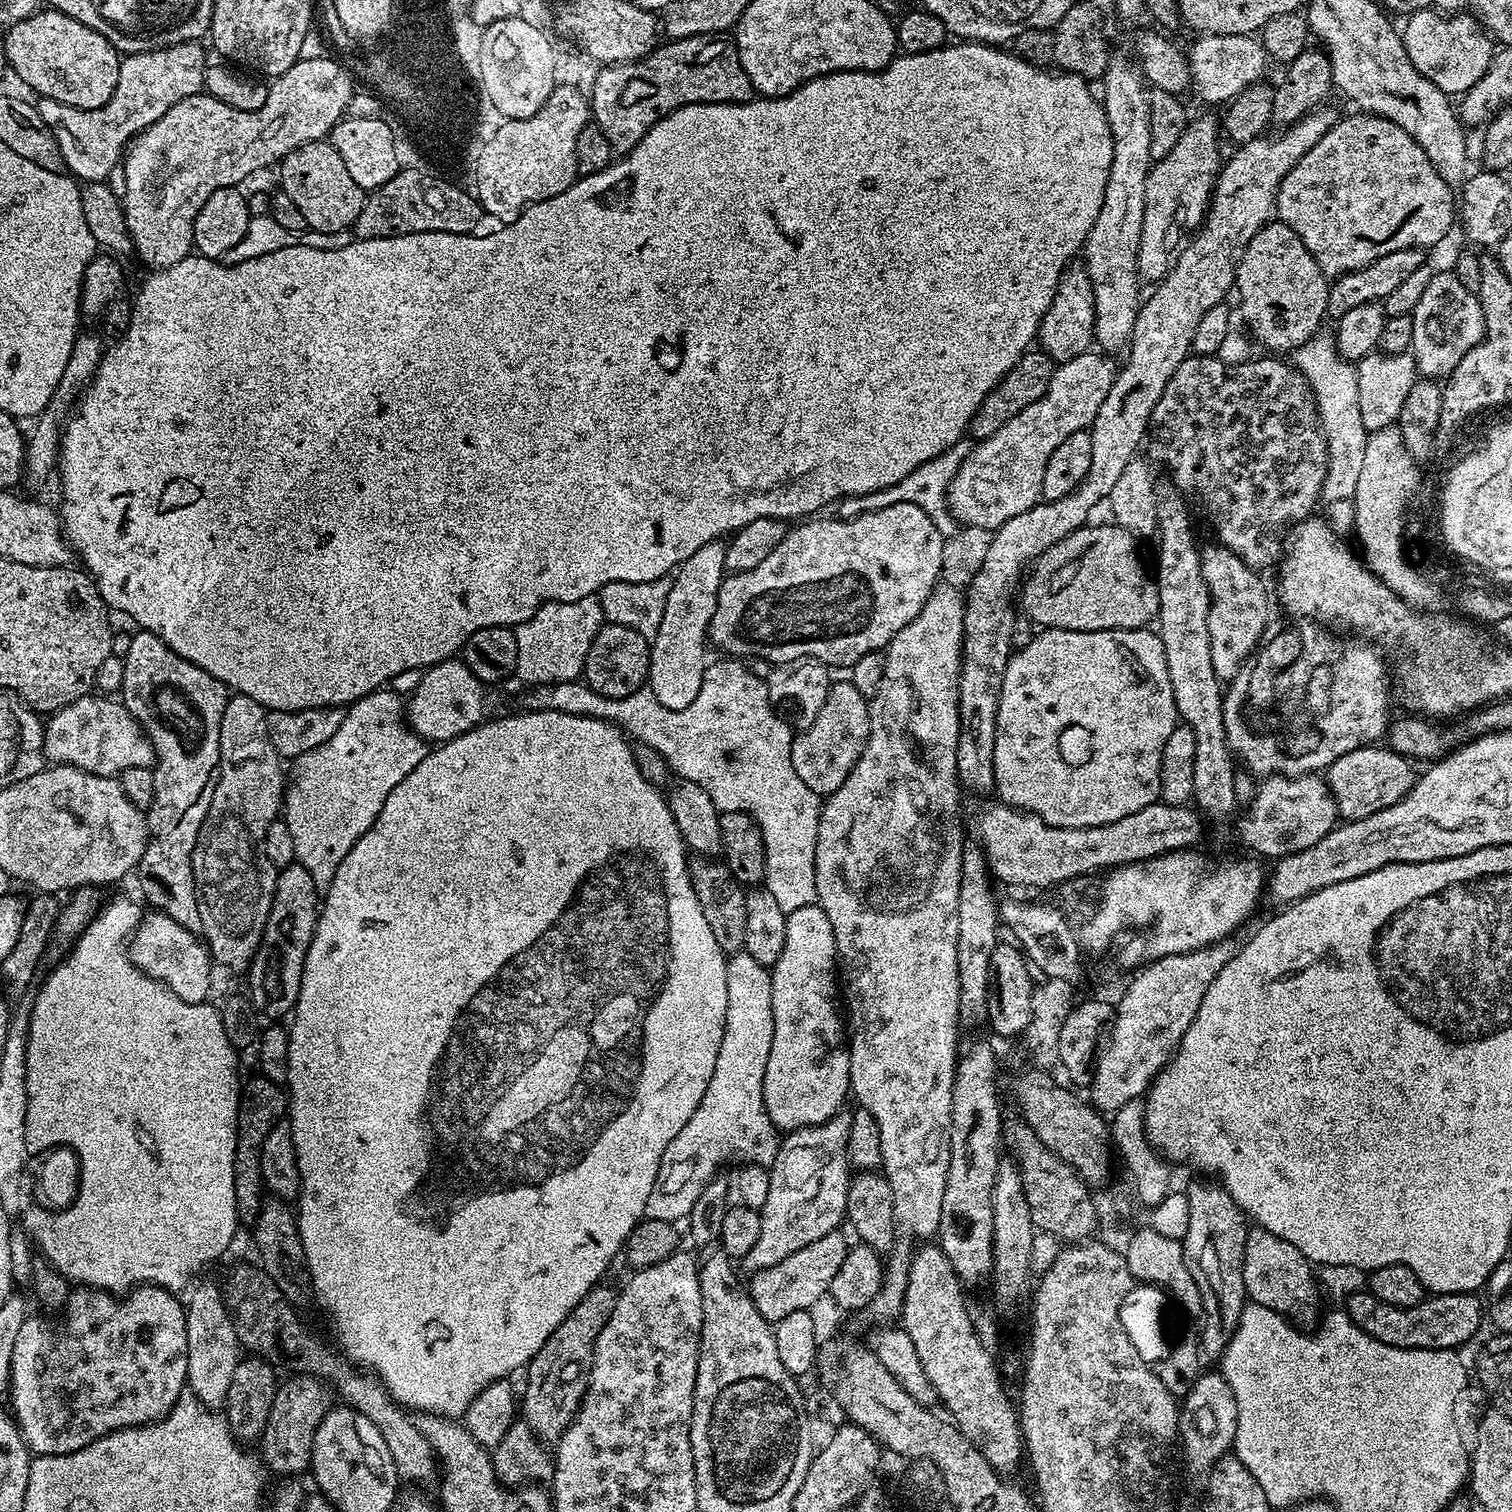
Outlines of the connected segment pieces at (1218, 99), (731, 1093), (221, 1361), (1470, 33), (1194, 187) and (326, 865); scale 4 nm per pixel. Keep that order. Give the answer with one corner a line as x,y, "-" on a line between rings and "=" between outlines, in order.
1201,35
1192,44
1192,49
1187,49
1188,66
1192,71
1191,91
1197,92
1208,104
1220,104
1231,102
1242,90
1246,90
1252,84
1259,84
1265,79
1264,71
1270,65
1270,57
1264,51
1263,44
1255,35
1250,36
1206,36
=
743,950
729,955
727,962
726,1026
722,1034
722,1046
718,1050
718,1062
714,1062
714,1074
710,1078
710,1086
706,1086
706,1094
702,1094
698,1110
690,1114
690,1122
686,1122
686,1126
678,1130
674,1142
670,1142
670,1146
666,1146
662,1154
654,1190
650,1190
650,1198
646,1198
644,1215
649,1220
680,1222
680,1219
683,1221
688,1218
703,1188
717,1177
722,1169
720,1167
731,1156
740,1160
739,1162
770,1166
780,1149
781,1137
778,1129
772,1125
772,1119
764,1111
764,1075
766,1062
770,1058
770,1042
774,1038
772,973
=
198,1284
191,1289
192,1297
186,1300
186,1350
188,1351
186,1388
205,1406
216,1410
228,1399
234,1370
242,1359
242,1349
238,1342
238,1334
234,1334
236,1323
228,1313
228,1303
224,1300
221,1285
=
1431,8
1413,11
1409,16
1412,17
1409,18
1408,25
1402,28
1406,54
1410,58
1410,62
1414,62
1414,70
1418,70
1418,74
1430,78
1430,82
1434,82
1434,86
1438,86
1438,90
1449,94
1455,94
1455,92
1463,94
1468,92
1486,74
1494,55
1494,47
1492,48
1494,40
1475,16
1471,14
1441,14
=
1200,116
1189,123
1166,158
1155,161
1146,178
1146,206
1142,214
1142,238
1138,246
1137,273
1145,281
1164,279
1185,239
1184,227
1201,223
1210,203
1212,189
1222,167
1222,155
1216,147
1222,141
1222,128
1212,116
=
377,690
366,694
360,700
347,705
342,726
338,726
332,737
322,746
314,746
314,750
306,750
306,754
295,757
291,761
290,779
284,790
282,819
290,830
290,838
294,842
295,863
301,864
314,878
317,892
323,894
330,890
330,882
334,882
334,874
338,874
338,866
346,854
374,826
382,806
386,806
386,798
390,798
390,790
426,758
429,745
417,732
408,727
406,704
392,690

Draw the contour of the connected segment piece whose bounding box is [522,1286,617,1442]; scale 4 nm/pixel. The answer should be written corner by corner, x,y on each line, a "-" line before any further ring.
605,1286
592,1288
566,1314
562,1326
546,1338
542,1350
534,1354
534,1358
526,1365
528,1372
528,1385
522,1388
522,1420
523,1423
534,1430
539,1440
555,1442
560,1439
564,1431
572,1425
572,1419
576,1417
576,1411
584,1402
584,1396
588,1392
588,1377
592,1374
594,1362
594,1346
598,1342
598,1334
602,1334
602,1326
614,1314
617,1293
611,1292

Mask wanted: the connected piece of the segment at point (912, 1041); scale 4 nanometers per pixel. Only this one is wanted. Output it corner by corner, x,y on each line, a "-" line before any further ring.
938,586
930,594
926,606
891,640
884,652
886,658
886,674
882,674
882,686
878,686
878,694
871,697
868,713
870,714
870,734
868,744
862,750
854,770
823,801
818,822
818,846
814,854
814,874
816,875
816,899
820,909
830,918
830,926
834,926
836,939
836,955
838,972
842,977
842,996
848,999
846,1016
850,1021
850,1092
856,1096
856,1104
864,1108
878,1122
878,1135
882,1137
882,1174
890,1182
890,1190
894,1194
894,1218
896,1219
896,1243
887,1257
884,1268
884,1282
878,1295
872,1299
870,1312
876,1316
900,1313
904,1304
907,1280
910,1268
915,1236
932,1238
940,1231
942,1218
942,1194
946,1190
946,1174
950,1166
950,1122
952,1121
952,1091
954,1090
954,1074
958,1059
958,1043
956,1031
962,1028
960,1022
960,979
958,978
958,894
962,878
962,854
966,837
960,825
960,792
962,785
958,778
956,751
958,750
958,734
960,733
960,715
958,714
958,678
960,677
960,651
964,641
964,601
952,588

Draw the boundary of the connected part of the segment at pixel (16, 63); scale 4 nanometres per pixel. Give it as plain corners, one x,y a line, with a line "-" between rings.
39,10
32,16
9,27
3,34
2,50
8,58
8,68
16,71
16,76
28,88
37,92
37,97
54,99
68,106
80,107
83,111
94,111
105,107
118,83
121,57
114,45
98,30
70,18
55,10

